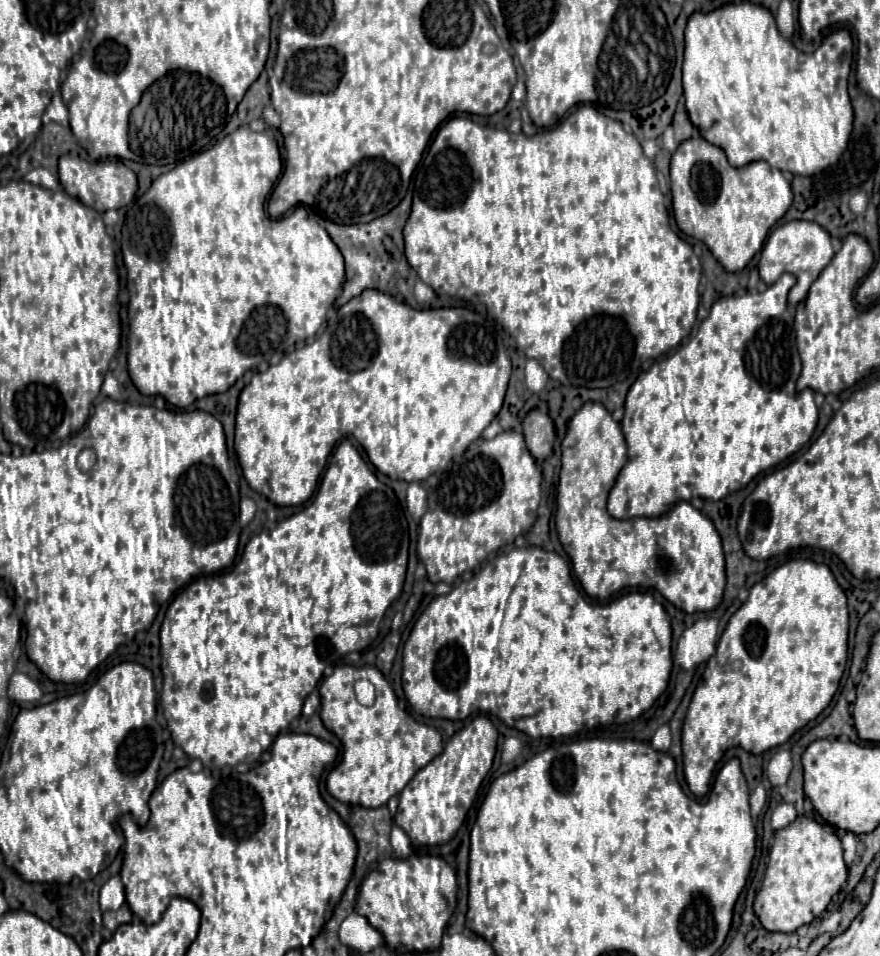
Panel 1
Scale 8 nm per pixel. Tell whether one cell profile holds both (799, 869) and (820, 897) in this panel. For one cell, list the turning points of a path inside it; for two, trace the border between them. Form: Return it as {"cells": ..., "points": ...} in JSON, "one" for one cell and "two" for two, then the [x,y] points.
{"cells":"one","points":[[802,888]]}

